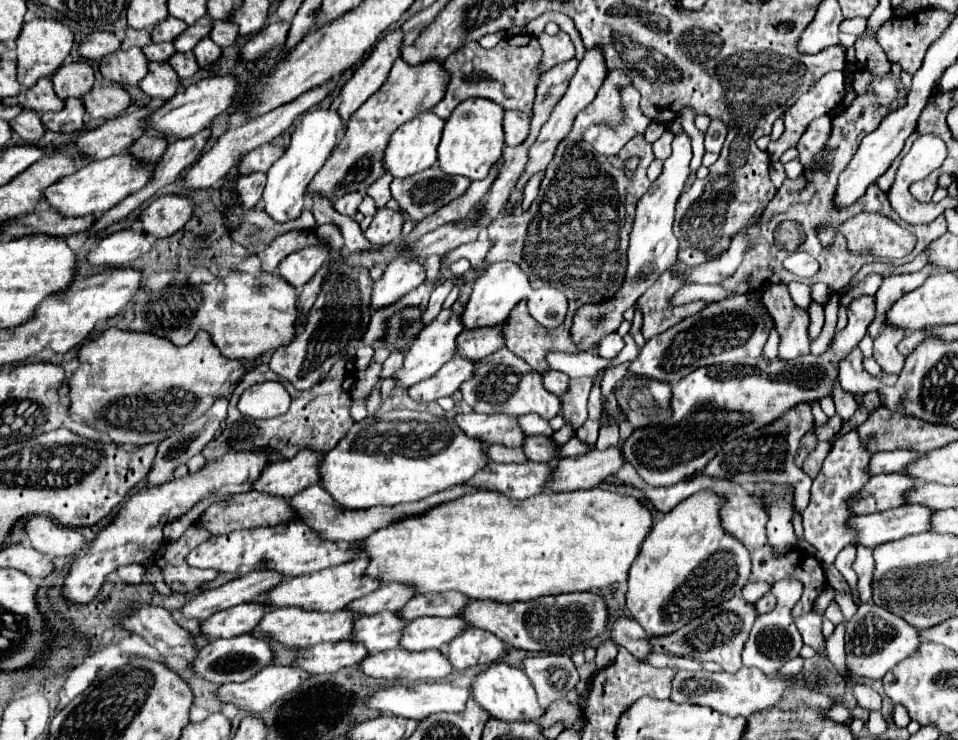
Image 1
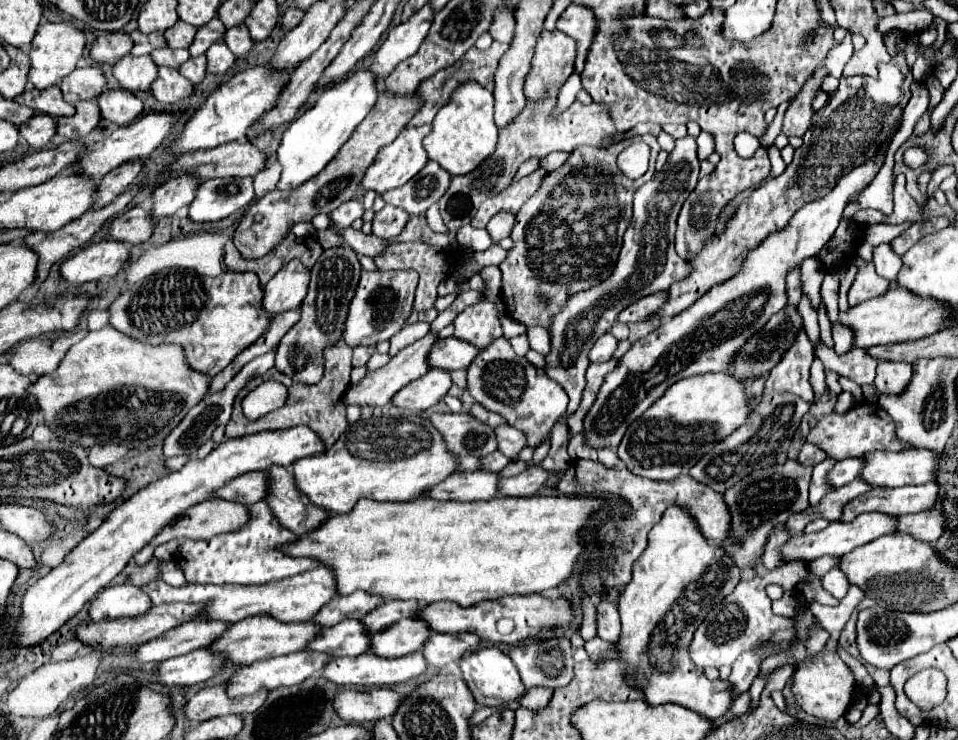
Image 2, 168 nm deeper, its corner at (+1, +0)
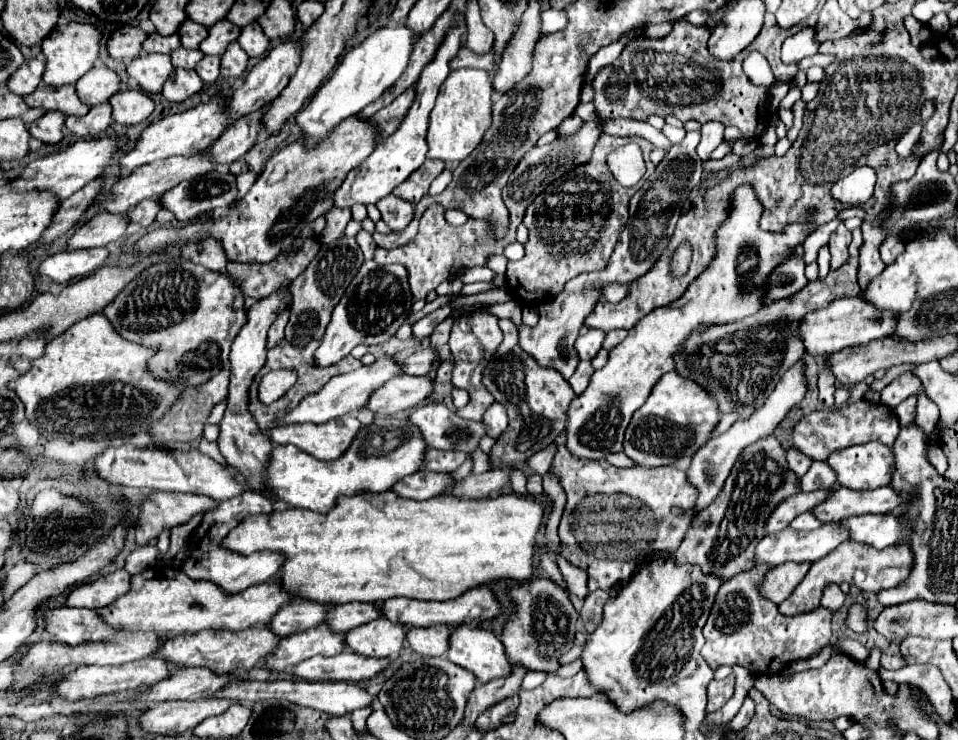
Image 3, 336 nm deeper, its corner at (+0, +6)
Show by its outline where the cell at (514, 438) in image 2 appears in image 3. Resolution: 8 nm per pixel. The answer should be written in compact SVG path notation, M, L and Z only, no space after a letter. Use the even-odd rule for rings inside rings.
M493 402L493 406L489 406L489 410L485 410L483 424L485 424L487 436L499 438L507 430L507 424L509 424L507 414L505 414L505 408L499 402Z

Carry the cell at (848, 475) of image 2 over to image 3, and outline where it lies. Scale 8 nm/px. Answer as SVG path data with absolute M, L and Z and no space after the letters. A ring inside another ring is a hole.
M813 462L805 476L799 478L801 492L813 492L813 490L829 490L829 486L837 484L837 476L833 474L833 468L825 462Z

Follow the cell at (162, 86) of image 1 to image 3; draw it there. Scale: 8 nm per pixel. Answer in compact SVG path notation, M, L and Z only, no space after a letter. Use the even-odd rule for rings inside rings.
M175 70L175 74L163 86L163 98L169 102L183 102L203 90L203 80L195 70Z

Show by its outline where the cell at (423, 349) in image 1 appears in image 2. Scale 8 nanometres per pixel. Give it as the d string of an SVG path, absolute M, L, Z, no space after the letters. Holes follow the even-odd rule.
M428 332L424 338L416 340L410 346L406 346L384 368L378 368L376 372L366 374L360 384L350 386L342 400L348 402L348 404L358 404L358 406L366 406L366 404L370 404L370 406L384 406L384 404L388 404L392 400L392 396L400 388L404 388L404 384L410 384L412 380L418 380L420 376L424 376L424 372L428 372L428 348L432 348L432 344L436 344L436 340L438 340L438 334L436 332Z

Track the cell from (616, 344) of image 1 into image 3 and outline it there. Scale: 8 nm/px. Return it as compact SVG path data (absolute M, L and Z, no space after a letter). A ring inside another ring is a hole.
M591 328L585 334L579 334L579 338L575 342L575 350L577 350L579 360L591 360L601 350L603 338L605 338L605 332L601 332L597 328Z

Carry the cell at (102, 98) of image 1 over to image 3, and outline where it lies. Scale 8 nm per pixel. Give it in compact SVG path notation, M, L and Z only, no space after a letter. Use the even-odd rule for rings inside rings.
M141 90L117 92L109 104L113 106L113 120L123 126L133 126L149 118L153 112L153 100Z

